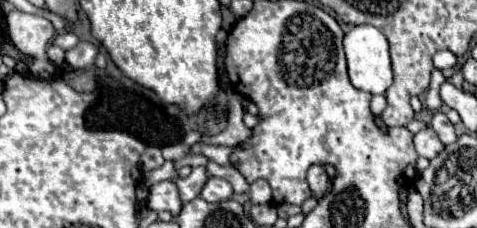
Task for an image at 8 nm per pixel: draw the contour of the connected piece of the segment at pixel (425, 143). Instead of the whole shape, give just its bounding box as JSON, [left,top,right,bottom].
[415,127,445,161]

